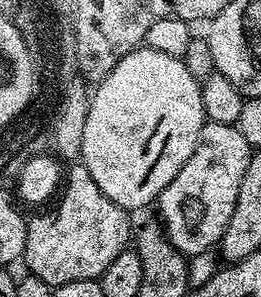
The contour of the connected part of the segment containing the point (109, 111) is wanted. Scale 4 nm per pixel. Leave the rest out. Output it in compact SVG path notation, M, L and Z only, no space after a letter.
M139 46L120 58L112 71L97 81L95 88L98 89L89 97L87 121L84 122L81 163L85 164L88 174L92 174L92 182L96 182L116 206L133 210L145 204L153 205L168 182L180 174L180 166L192 158L192 150L196 150L204 123L199 81L186 69L185 59Z

